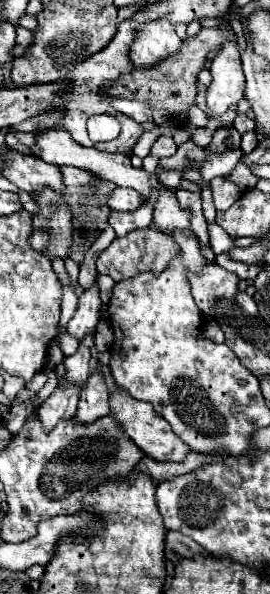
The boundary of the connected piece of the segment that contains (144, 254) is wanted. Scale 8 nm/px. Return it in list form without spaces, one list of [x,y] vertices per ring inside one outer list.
[[[145,227],[135,229],[127,233],[125,237],[117,237],[109,249],[105,249],[97,259],[97,271],[101,275],[109,275],[115,283],[125,281],[131,277],[137,277],[139,273],[151,271],[151,273],[163,273],[163,269],[171,263],[171,259],[179,253],[179,247],[171,239],[171,235],[159,231],[157,227]]]

